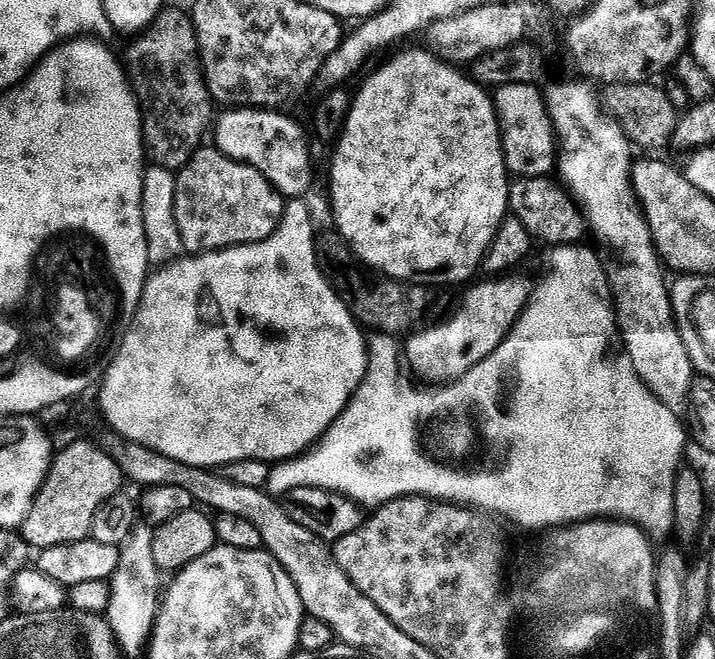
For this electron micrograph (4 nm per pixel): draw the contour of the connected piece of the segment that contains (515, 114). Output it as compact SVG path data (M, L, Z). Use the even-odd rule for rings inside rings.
M532 82L499 85L493 95L503 142L504 164L512 174L540 174L556 164L556 135L545 97Z

